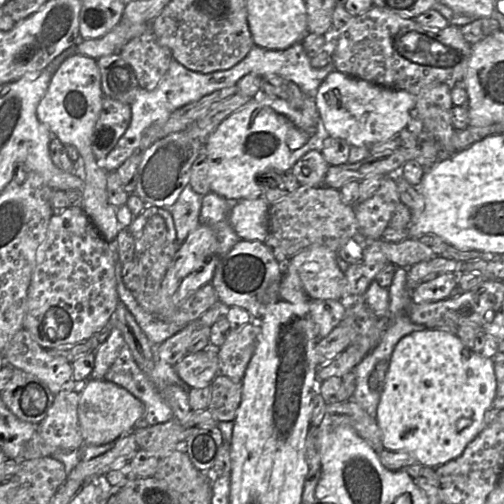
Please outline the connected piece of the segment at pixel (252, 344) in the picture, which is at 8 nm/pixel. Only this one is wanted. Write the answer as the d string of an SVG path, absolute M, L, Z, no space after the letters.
M258 320L230 331L223 345L217 349L219 374L234 381L242 381L255 351L259 333Z

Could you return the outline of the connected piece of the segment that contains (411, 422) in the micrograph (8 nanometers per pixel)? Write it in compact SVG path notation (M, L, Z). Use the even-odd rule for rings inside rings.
M424 328L412 332L392 353L377 407L384 449L407 452L422 466L432 468L459 457L484 429L496 388L492 358L473 352L447 331Z

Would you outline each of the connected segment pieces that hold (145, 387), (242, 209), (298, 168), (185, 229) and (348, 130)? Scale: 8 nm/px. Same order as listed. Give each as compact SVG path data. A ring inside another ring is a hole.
M126 343L104 378L125 388L144 404L147 425L164 423L174 417L171 407L137 365Z
M264 198L235 199L236 204L230 211L229 221L235 233L241 240L263 242L269 234L269 207Z
M311 150L295 163L289 174L295 176L300 185L321 187L329 167L321 151Z
M188 184L178 200L169 207L177 231L177 242L181 245L200 224L203 195L196 193Z
M332 71L321 83L315 101L329 136L342 138L351 146L370 148L407 127L417 96Z

